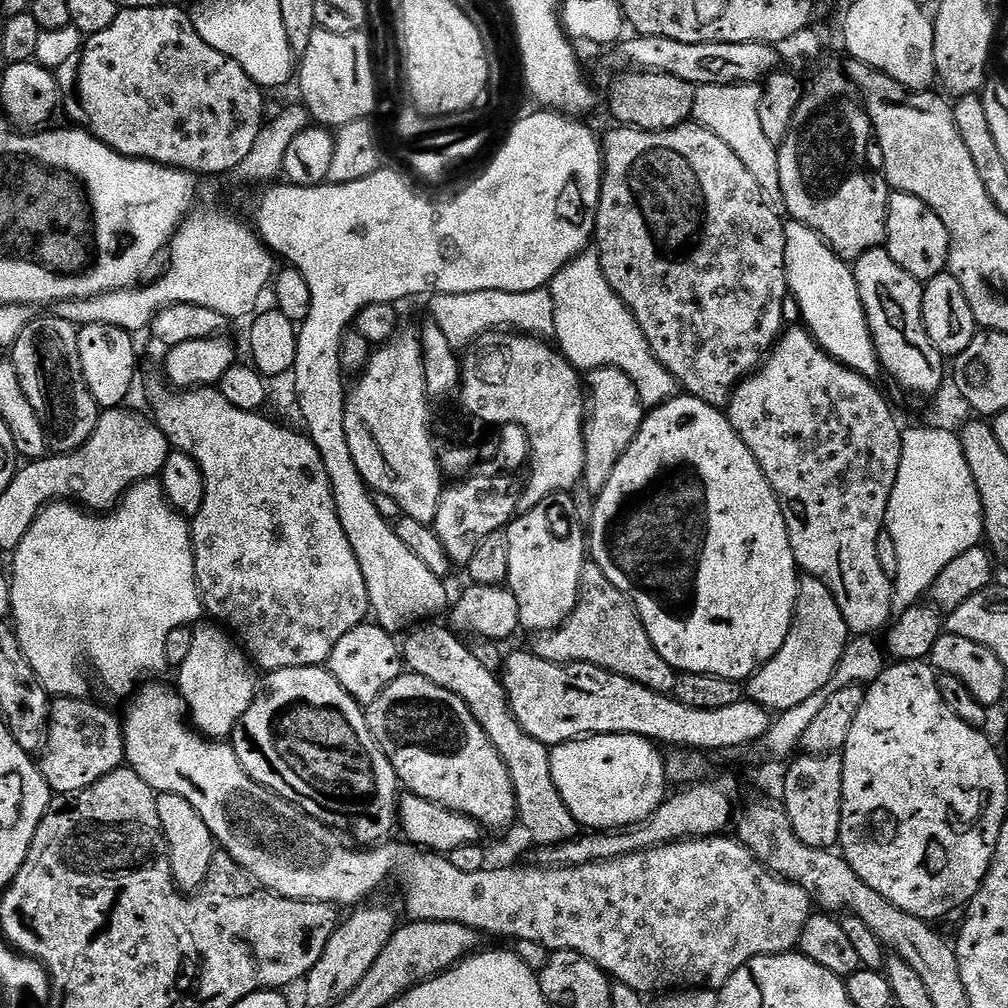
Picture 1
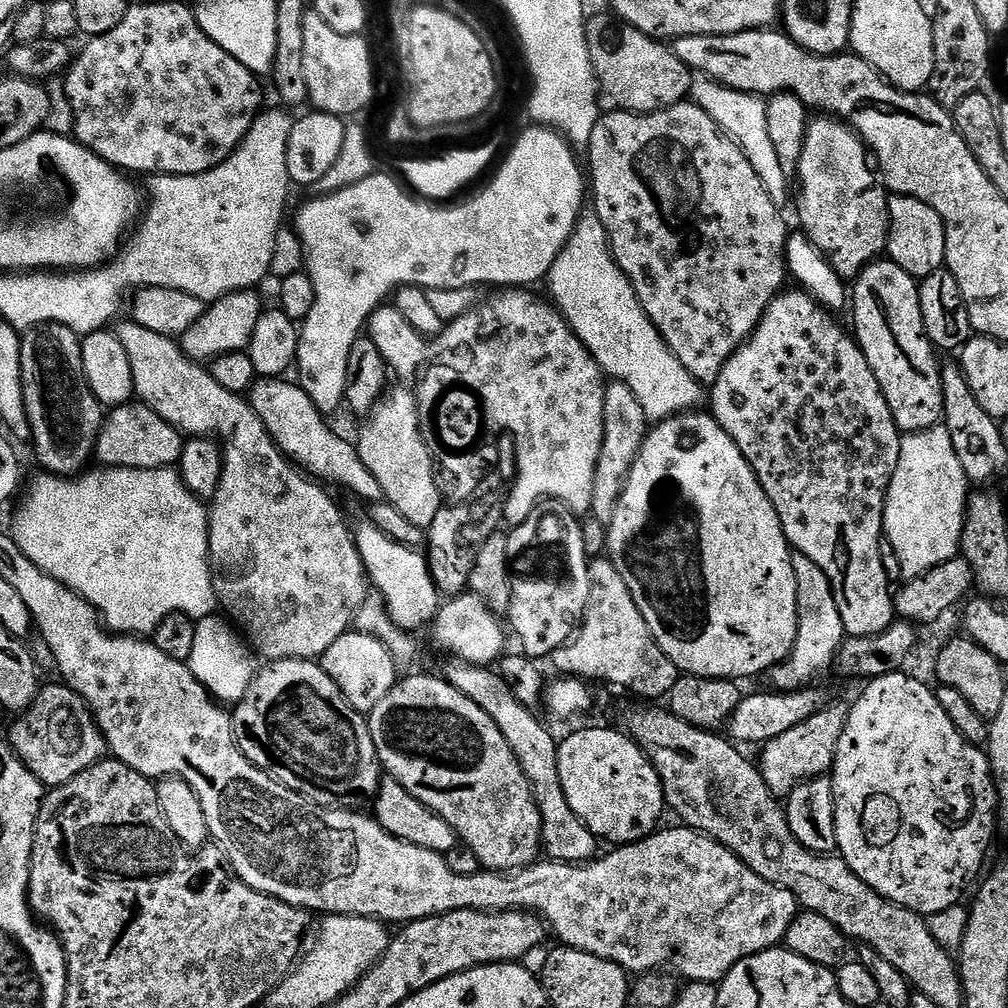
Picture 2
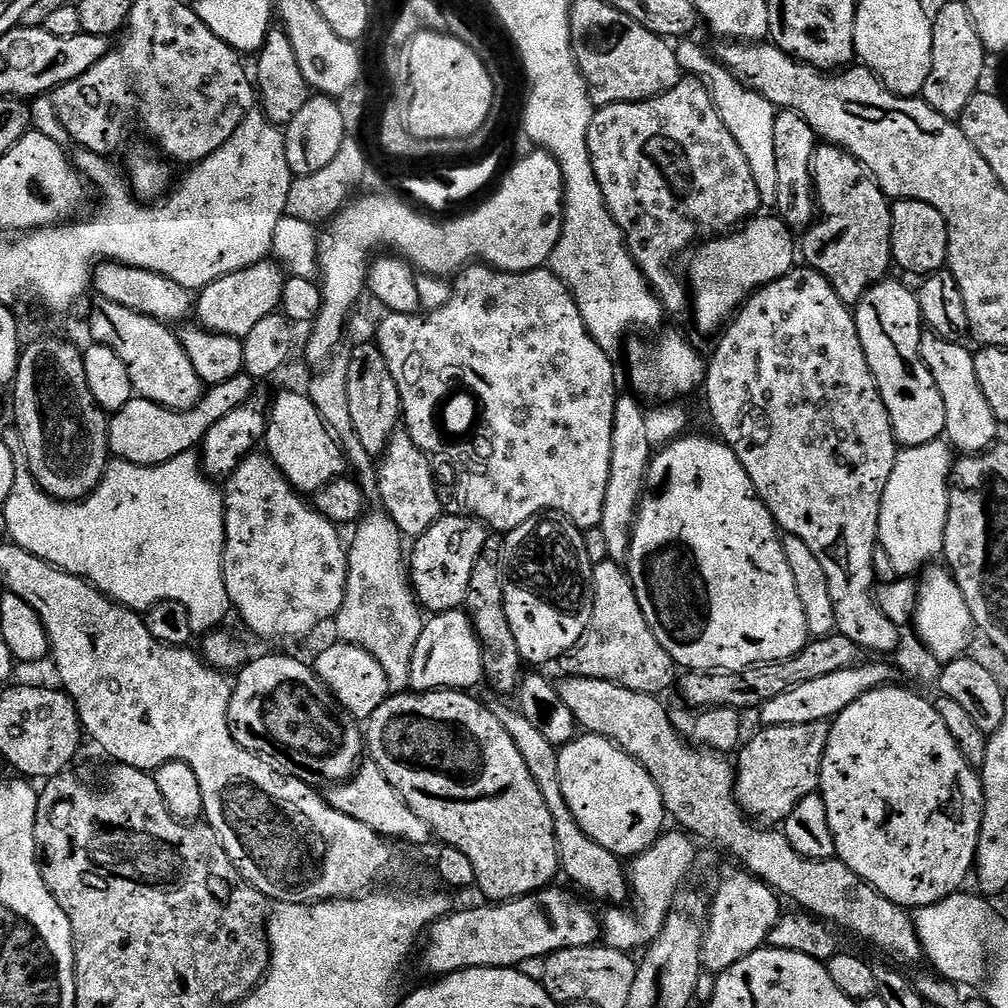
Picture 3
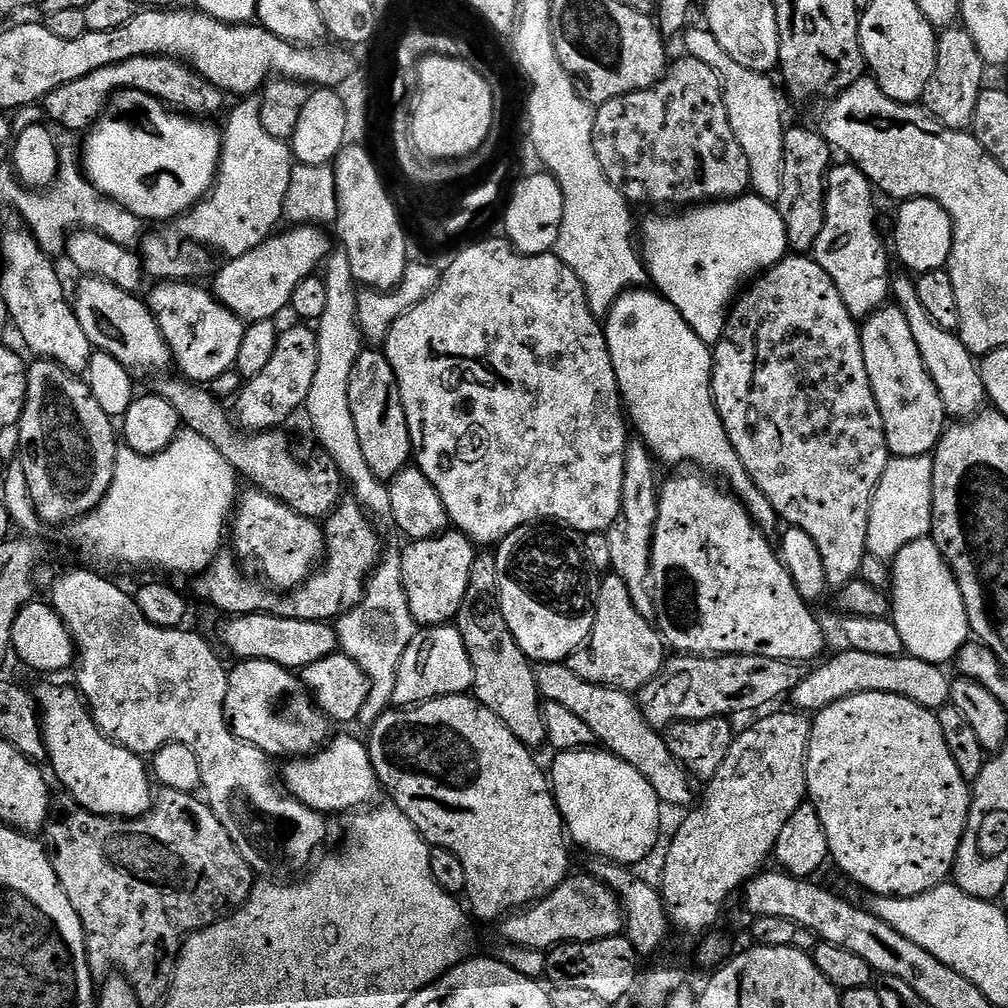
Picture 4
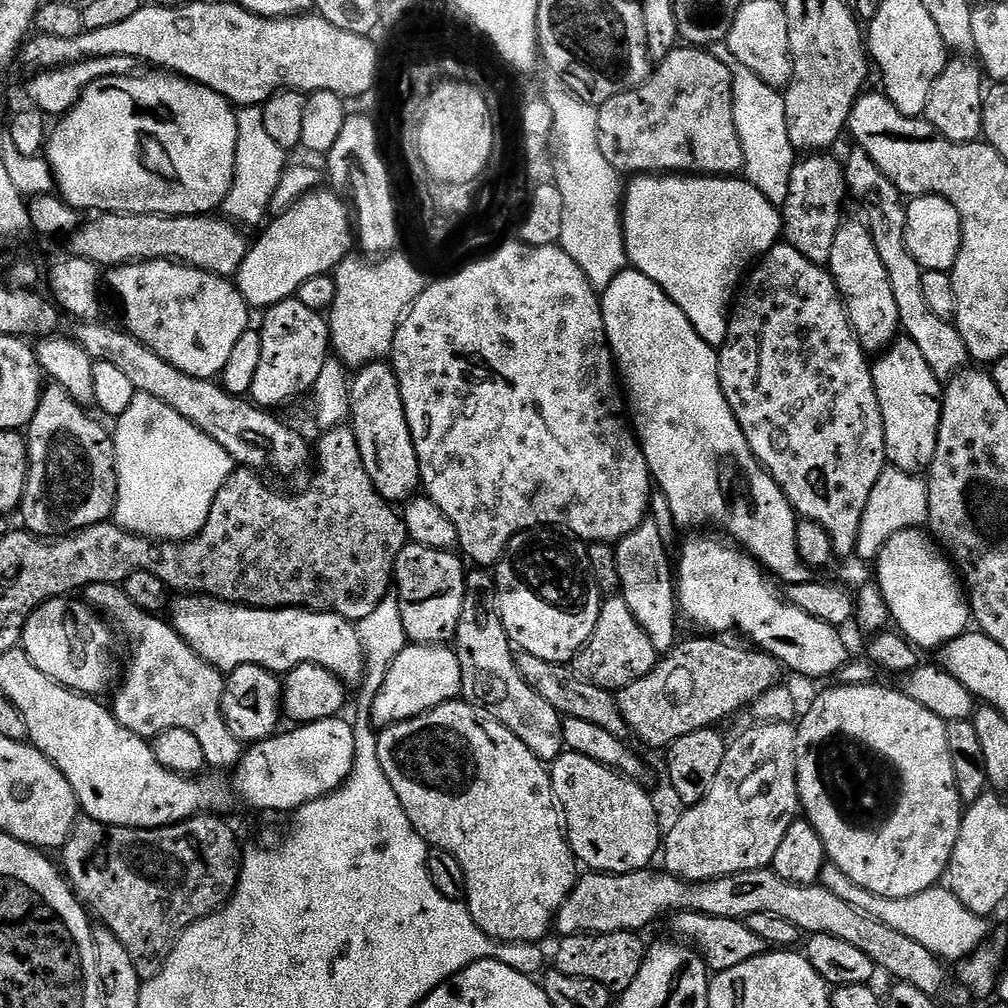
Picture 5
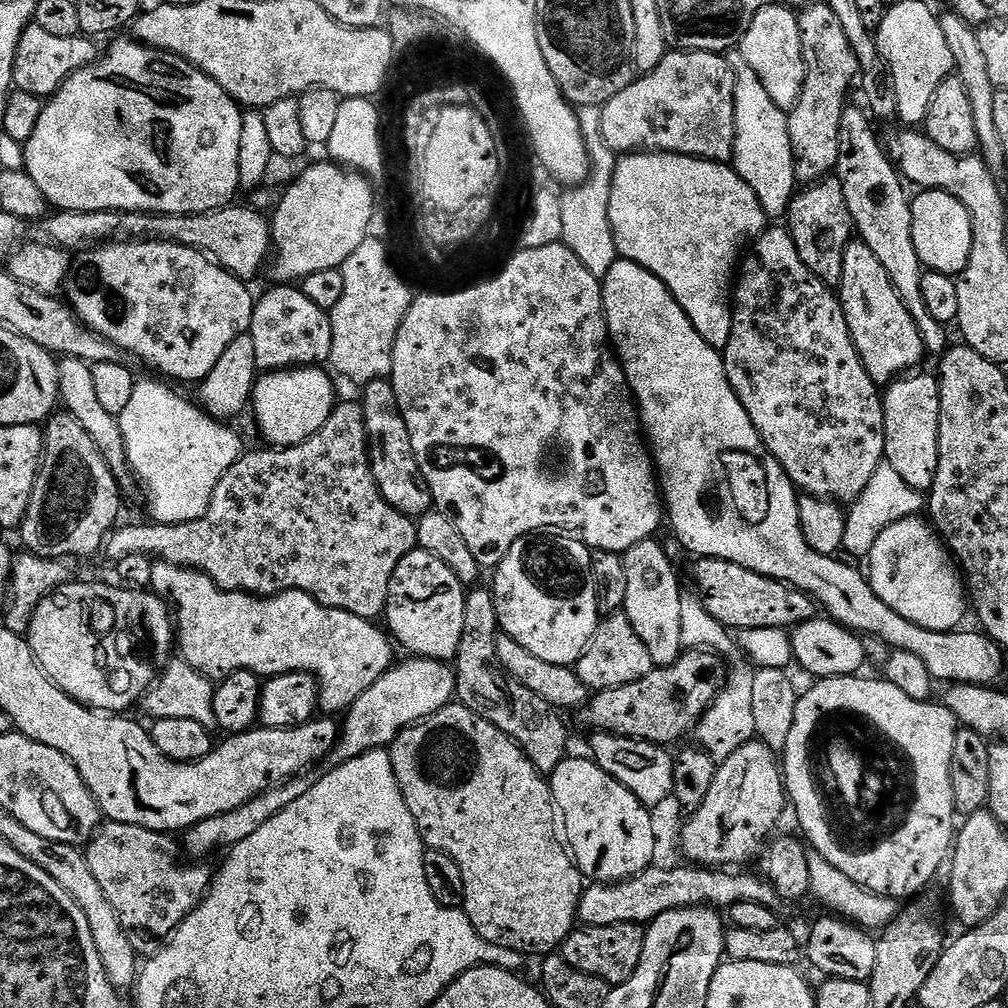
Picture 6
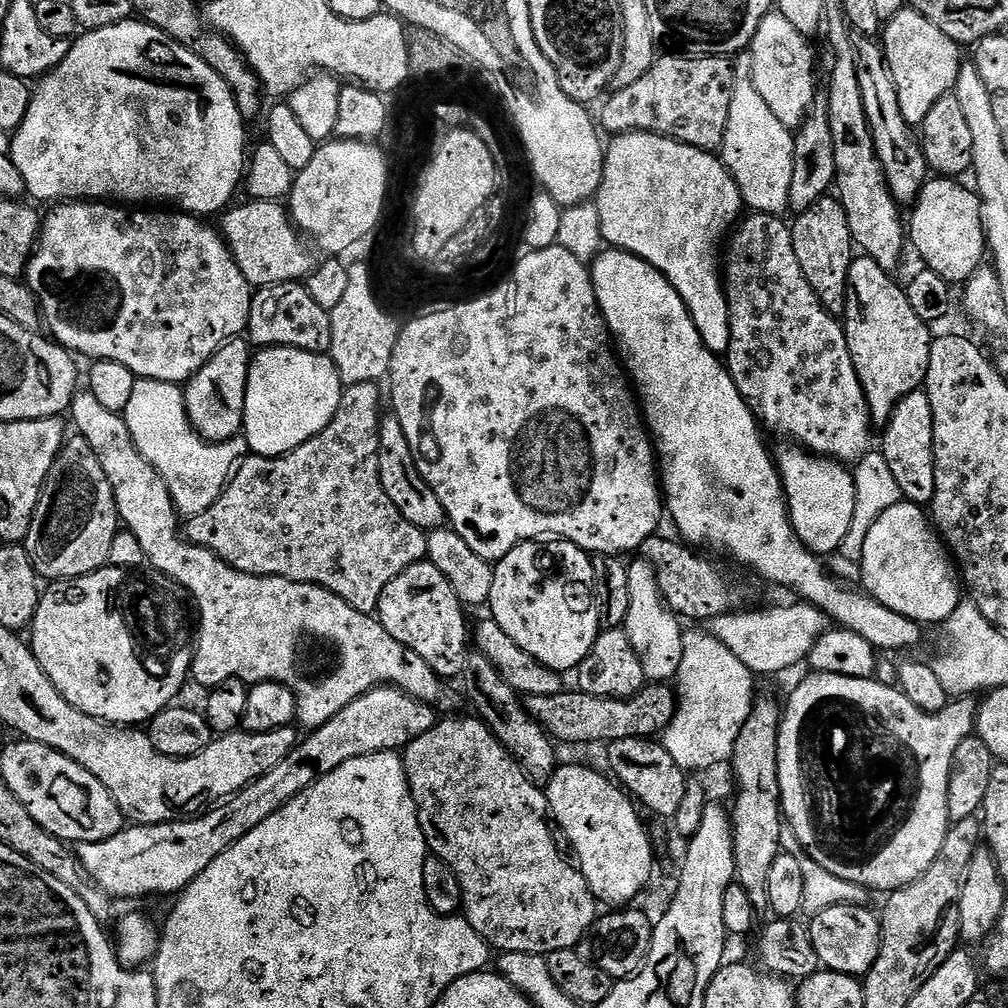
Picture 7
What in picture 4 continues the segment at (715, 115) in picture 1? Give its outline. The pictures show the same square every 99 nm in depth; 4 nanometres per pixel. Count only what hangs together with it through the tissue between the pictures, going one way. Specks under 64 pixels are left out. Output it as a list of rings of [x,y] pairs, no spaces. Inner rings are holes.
[[[689,27],[683,33],[683,40],[685,48],[683,51],[687,55],[698,58],[698,62],[706,62],[715,72],[720,73],[730,126],[750,166],[751,191],[764,200],[775,202],[782,190],[786,121],[780,113],[780,96],[772,85],[773,77],[763,72],[746,70],[746,66],[738,66],[738,62],[734,62],[734,58],[730,58],[730,54],[726,54],[726,50],[718,46],[714,34],[709,32],[707,27]]]

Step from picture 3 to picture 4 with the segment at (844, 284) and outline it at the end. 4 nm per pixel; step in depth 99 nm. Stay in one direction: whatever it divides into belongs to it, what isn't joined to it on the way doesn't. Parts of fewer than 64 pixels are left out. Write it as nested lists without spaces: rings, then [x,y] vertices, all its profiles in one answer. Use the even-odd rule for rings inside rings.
[[[843,163],[828,169],[824,193],[824,225],[811,255],[818,266],[830,274],[838,294],[842,294],[842,302],[846,302],[846,310],[850,310],[854,317],[867,318],[879,308],[885,307],[894,272],[888,269],[890,252],[884,249],[884,240],[876,225],[876,200],[872,197],[874,185],[855,164]]]

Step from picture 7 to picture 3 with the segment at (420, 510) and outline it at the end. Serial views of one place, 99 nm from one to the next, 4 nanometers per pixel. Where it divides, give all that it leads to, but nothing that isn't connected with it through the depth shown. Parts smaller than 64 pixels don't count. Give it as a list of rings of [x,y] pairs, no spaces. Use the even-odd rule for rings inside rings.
[[[368,340],[358,345],[348,357],[347,393],[350,418],[354,421],[354,428],[366,452],[378,458],[395,436],[402,418],[397,383],[389,372],[380,348],[373,341]]]

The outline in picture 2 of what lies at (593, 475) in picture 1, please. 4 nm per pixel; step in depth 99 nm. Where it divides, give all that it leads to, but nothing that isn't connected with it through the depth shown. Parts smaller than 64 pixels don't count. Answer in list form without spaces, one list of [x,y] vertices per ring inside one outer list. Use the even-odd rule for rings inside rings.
[[[609,383],[604,399],[604,437],[602,438],[602,454],[598,454],[598,466],[594,470],[594,498],[591,515],[607,526],[614,518],[614,510],[618,506],[618,498],[624,489],[626,478],[638,458],[644,445],[644,438],[650,431],[650,422],[634,398],[634,390],[625,384]]]

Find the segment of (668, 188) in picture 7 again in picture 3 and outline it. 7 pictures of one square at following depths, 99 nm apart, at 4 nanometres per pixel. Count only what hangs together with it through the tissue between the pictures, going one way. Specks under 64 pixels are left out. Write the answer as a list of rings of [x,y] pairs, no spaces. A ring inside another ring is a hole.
[[[764,215],[753,216],[739,230],[717,234],[703,241],[691,253],[692,261],[686,275],[690,285],[690,312],[696,315],[696,324],[702,331],[723,329],[756,289],[782,278],[791,268],[797,267],[798,240],[792,229],[784,225],[779,215]]]

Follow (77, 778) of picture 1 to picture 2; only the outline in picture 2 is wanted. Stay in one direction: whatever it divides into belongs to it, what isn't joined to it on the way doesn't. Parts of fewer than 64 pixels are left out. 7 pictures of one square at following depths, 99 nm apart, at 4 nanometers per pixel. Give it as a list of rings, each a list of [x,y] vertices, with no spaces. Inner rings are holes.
[[[45,683],[36,693],[32,705],[13,720],[16,721],[13,722],[12,728],[7,729],[8,740],[12,743],[16,756],[38,777],[45,789],[51,790],[70,782],[70,778],[78,778],[78,774],[94,766],[105,755],[104,736],[96,727],[96,720],[92,717],[92,711],[88,709],[88,703],[74,689],[63,683]]]

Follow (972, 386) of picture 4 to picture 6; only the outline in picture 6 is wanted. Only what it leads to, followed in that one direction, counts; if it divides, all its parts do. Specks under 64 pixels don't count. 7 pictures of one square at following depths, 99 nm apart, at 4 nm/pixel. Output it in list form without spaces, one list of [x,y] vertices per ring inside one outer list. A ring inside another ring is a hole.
[[[848,106],[842,114],[841,125],[838,126],[838,162],[834,175],[842,182],[842,194],[846,194],[846,206],[850,206],[855,235],[866,246],[870,246],[878,262],[882,262],[886,274],[890,274],[890,282],[894,290],[898,290],[898,298],[906,302],[906,310],[910,310],[918,326],[925,353],[929,357],[939,358],[950,347],[949,329],[934,322],[922,299],[922,274],[926,269],[920,263],[918,250],[914,250],[910,196],[904,193],[906,184],[897,165],[893,164],[885,145],[872,129],[873,121],[869,113],[860,108]]]

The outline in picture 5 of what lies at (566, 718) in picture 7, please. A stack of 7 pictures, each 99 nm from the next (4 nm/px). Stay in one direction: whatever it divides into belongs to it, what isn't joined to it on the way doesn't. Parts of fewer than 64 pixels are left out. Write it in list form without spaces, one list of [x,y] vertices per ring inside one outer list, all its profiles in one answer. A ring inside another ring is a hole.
[[[720,638],[704,639],[708,640],[681,639],[671,652],[657,659],[650,674],[638,678],[638,682],[630,682],[630,686],[615,693],[616,705],[625,725],[642,743],[666,750],[671,744],[678,742],[678,738],[684,737],[685,734],[694,734],[694,730],[716,728],[727,716],[752,706],[760,695],[766,694],[781,679],[782,665],[768,653],[752,646],[735,648],[732,644],[723,644],[720,641],[723,639]]]

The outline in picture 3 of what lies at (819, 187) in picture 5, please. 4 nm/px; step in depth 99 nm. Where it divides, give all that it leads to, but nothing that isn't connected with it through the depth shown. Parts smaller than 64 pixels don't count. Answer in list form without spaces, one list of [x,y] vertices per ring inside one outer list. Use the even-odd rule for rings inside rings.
[[[780,110],[774,122],[774,155],[778,157],[778,198],[774,208],[784,225],[793,233],[803,234],[812,227],[818,216],[816,190],[812,183],[812,159],[818,147],[818,137],[802,118],[791,110]]]

